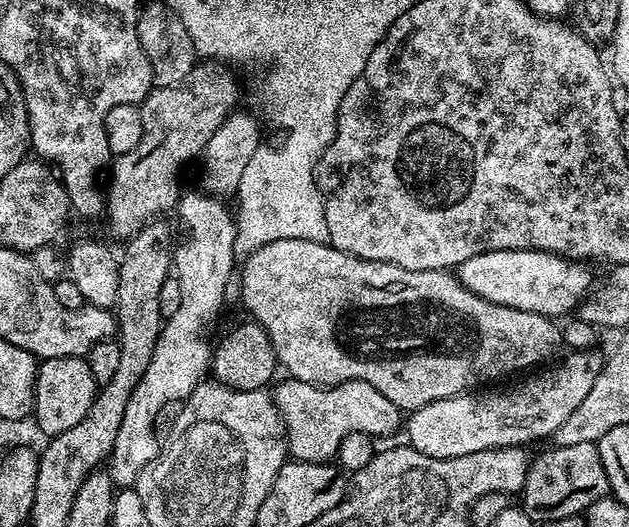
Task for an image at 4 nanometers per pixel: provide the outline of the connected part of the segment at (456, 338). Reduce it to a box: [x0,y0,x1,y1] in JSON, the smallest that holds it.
[243,240,544,412]

